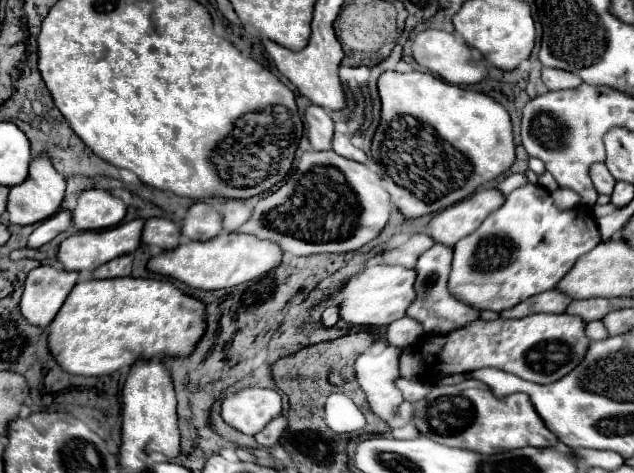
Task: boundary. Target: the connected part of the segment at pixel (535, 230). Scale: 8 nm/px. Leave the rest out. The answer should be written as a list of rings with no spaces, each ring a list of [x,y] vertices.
[[[524,184],[512,190],[504,198],[504,204],[484,218],[478,230],[474,230],[472,234],[464,236],[458,244],[454,244],[454,260],[448,290],[456,300],[462,300],[468,306],[476,306],[478,310],[502,312],[534,294],[556,288],[560,278],[574,266],[574,262],[598,244],[600,232],[586,206],[580,204],[570,210],[560,210],[558,206],[554,206],[554,200],[550,198],[550,192],[544,186]]]

